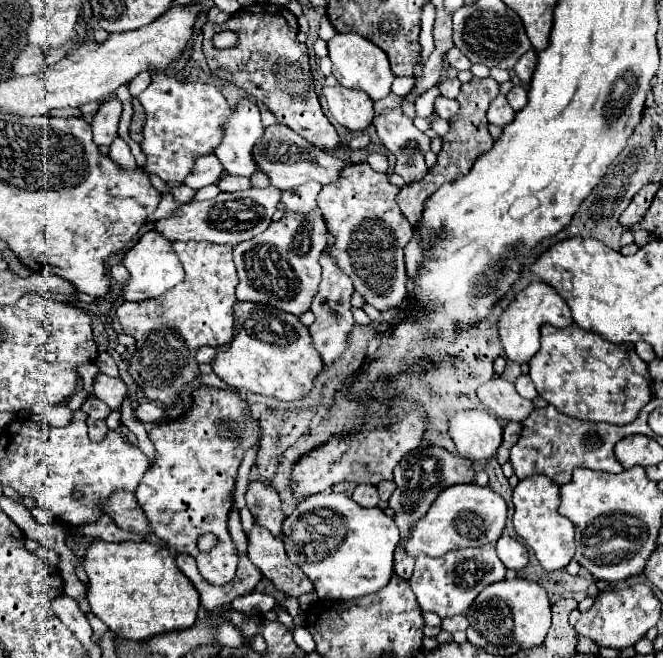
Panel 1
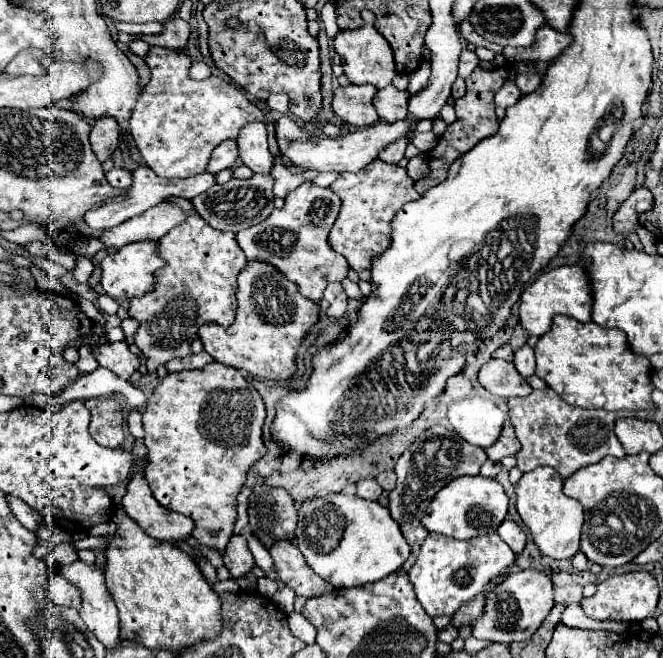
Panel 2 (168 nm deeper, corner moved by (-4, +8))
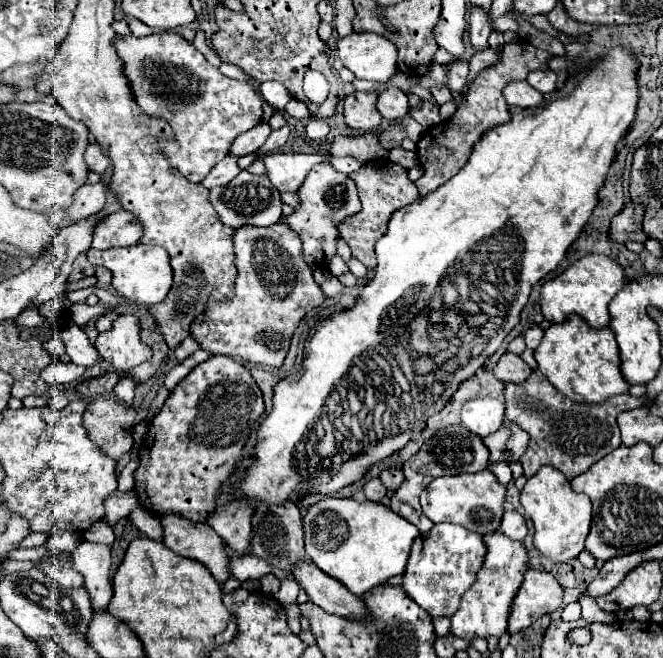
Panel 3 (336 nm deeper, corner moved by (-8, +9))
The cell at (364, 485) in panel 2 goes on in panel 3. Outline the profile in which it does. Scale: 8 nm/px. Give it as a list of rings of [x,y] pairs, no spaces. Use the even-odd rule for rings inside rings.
[[[373,478],[373,480],[369,480],[365,486],[363,486],[363,492],[365,492],[365,498],[367,500],[373,500],[373,502],[379,502],[383,496],[385,496],[385,486],[383,486],[383,482],[379,480],[379,478]]]

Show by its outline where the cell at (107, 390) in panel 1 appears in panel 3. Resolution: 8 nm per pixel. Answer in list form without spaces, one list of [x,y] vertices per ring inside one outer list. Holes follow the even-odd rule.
[[[123,314],[113,322],[109,332],[95,340],[95,348],[117,372],[127,372],[153,356],[153,350],[139,340],[141,324],[133,314]]]

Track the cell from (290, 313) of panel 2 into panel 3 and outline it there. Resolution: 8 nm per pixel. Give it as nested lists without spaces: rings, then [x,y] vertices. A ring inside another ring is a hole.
[[[277,222],[269,228],[245,226],[235,230],[233,242],[235,242],[235,256],[237,256],[235,298],[229,300],[219,292],[213,292],[207,310],[197,320],[193,320],[191,336],[209,354],[227,354],[241,364],[249,362],[249,364],[265,364],[271,368],[281,368],[295,328],[309,312],[313,312],[325,302],[325,294],[313,280],[313,272],[309,272],[309,266],[301,256],[301,240],[297,240],[297,234],[291,228],[287,228],[287,224]]]

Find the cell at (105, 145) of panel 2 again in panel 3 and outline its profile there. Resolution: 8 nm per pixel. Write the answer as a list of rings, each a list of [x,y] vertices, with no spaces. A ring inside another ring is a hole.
[[[91,142],[85,150],[85,160],[89,164],[89,170],[91,172],[105,172],[105,168],[111,164],[111,160],[105,156],[101,144],[97,142]]]

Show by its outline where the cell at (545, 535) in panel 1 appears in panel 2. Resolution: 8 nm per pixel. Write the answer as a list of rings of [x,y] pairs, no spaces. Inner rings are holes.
[[[537,467],[523,473],[517,483],[517,511],[529,527],[539,551],[551,559],[571,559],[579,551],[579,537],[583,527],[583,505],[565,497],[561,491],[563,479],[553,467]]]

